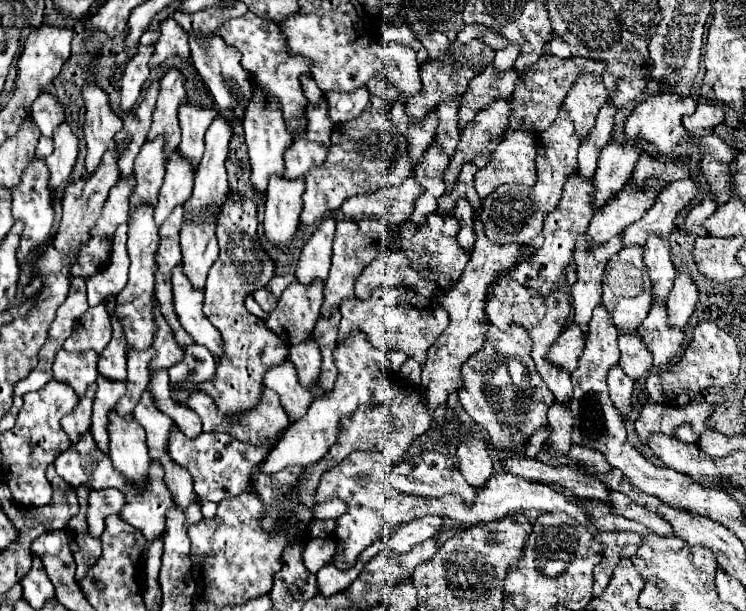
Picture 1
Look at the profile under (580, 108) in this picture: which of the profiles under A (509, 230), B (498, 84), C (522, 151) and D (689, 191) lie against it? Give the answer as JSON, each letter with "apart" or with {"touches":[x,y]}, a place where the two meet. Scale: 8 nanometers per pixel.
{"A":{"touches":[570,124]},"B":"apart","C":"apart","D":"apart"}

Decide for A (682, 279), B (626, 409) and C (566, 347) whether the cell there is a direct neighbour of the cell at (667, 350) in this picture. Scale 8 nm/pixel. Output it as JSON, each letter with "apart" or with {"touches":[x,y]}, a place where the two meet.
{"A":{"touches":[667,320]},"B":"apart","C":"apart"}

